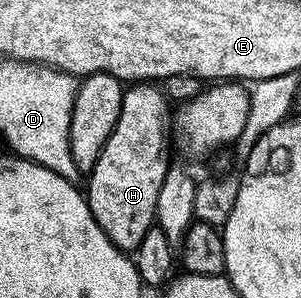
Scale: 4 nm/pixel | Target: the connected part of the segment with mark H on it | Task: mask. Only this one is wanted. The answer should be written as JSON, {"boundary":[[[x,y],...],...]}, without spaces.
{"boundary":[[[153,81],[125,87],[120,120],[104,144],[94,169],[89,171],[90,187],[85,187],[86,203],[100,228],[116,248],[132,252],[144,240],[144,232],[155,225],[160,188],[168,169],[166,133],[172,130],[172,105]]]}

